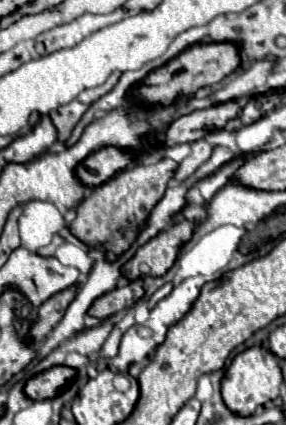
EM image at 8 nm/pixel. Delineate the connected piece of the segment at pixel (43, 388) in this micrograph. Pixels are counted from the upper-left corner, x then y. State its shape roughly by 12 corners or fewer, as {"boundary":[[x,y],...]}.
{"boundary":[[51,367],[25,383],[33,401],[53,399],[75,379],[71,367]]}

